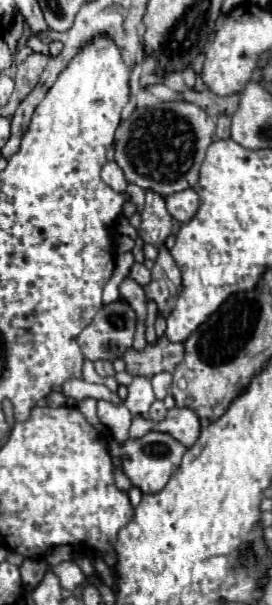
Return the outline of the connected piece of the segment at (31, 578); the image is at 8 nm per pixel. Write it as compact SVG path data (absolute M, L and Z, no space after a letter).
M26 559L20 567L22 573L22 583L30 585L30 587L38 587L38 583L44 579L48 571L48 565L44 561L36 561L36 559Z

